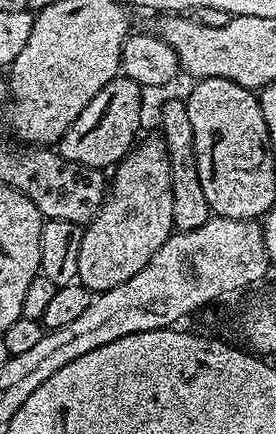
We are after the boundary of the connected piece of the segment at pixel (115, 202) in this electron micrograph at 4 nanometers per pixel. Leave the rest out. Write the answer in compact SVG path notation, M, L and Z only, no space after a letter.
M164 136L138 140L125 158L117 162L112 173L105 202L84 226L83 247L79 247L77 281L94 295L127 283L131 275L139 275L151 255L155 255L174 232L171 163Z

